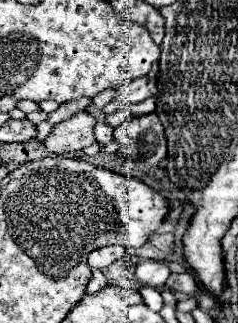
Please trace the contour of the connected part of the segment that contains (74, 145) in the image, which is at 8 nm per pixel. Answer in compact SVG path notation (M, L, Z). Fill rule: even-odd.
M77 112L69 120L55 124L43 144L53 154L75 154L97 142L93 136L95 124L97 120L89 112Z

